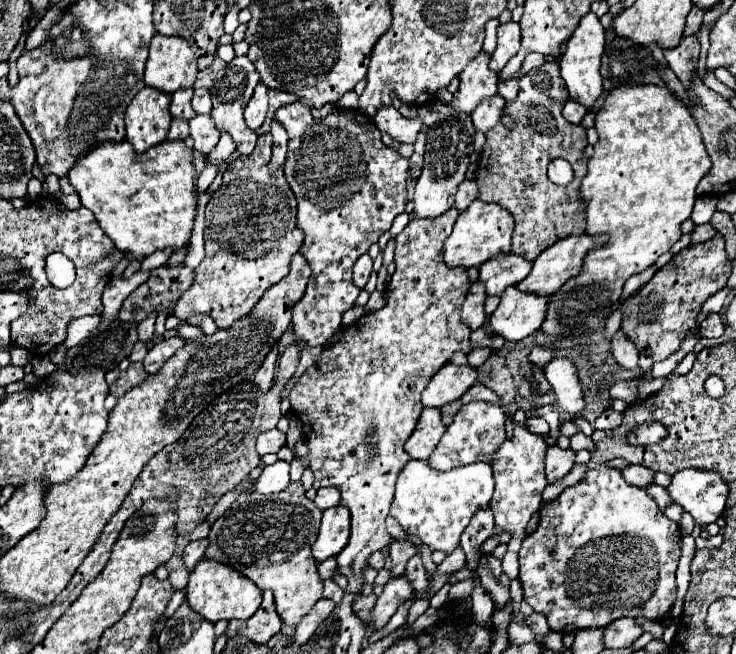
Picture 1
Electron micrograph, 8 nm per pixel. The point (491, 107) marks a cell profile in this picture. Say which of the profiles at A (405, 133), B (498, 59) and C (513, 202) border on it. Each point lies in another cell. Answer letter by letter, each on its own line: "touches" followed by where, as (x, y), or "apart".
A: apart
B: apart
C: touches (492, 127)

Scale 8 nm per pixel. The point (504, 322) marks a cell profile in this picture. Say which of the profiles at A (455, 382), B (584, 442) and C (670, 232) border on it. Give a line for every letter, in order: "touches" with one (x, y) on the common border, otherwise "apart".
A: apart
B: apart
C: touches (546, 312)

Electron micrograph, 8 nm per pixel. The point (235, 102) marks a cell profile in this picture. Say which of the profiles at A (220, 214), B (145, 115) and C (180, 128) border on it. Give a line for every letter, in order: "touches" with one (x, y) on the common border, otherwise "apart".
A: touches (253, 148)
B: apart
C: apart

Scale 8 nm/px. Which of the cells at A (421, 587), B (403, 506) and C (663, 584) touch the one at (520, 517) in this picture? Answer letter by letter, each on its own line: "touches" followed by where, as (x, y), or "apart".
A: apart
B: touches (493, 485)
C: touches (518, 556)

